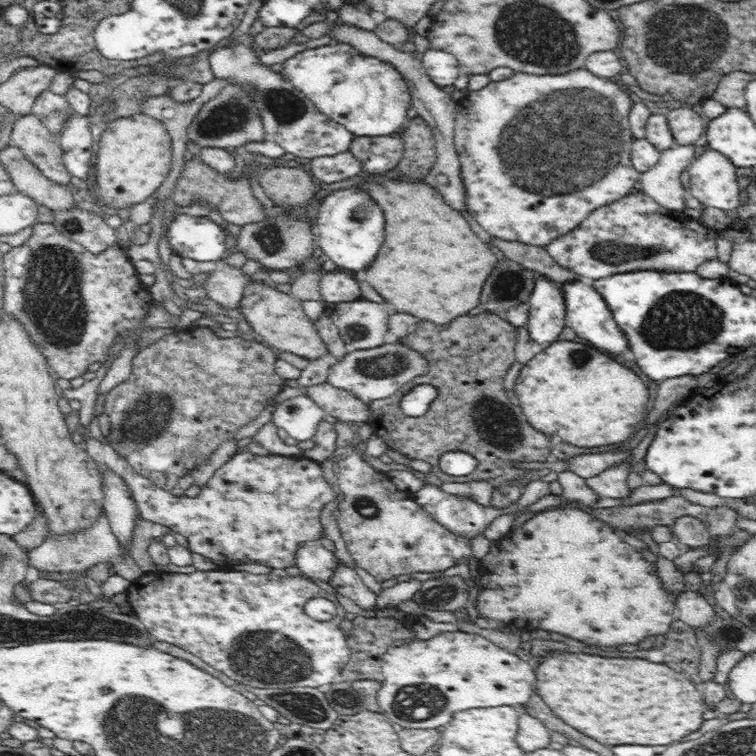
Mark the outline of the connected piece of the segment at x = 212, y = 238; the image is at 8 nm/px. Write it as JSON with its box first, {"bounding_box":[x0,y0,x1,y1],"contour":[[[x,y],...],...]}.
{"bounding_box":[167,215,226,262],"contour":[[[178,215],[167,229],[167,238],[174,252],[198,262],[220,260],[226,252],[224,229],[207,216]]]}

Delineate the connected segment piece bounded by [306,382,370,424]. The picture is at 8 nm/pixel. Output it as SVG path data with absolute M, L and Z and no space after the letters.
M328 382L306 388L306 396L320 406L326 415L348 424L369 423L369 406L348 390L341 390Z

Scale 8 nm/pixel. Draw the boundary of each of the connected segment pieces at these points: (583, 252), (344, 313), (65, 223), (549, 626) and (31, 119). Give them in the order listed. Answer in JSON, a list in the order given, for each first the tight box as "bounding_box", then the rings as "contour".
[{"bounding_box":[544,190,718,283],"contour":[[[640,190],[594,210],[578,228],[554,238],[544,248],[556,263],[592,283],[598,278],[634,270],[695,272],[700,264],[718,260],[714,239],[714,230],[698,223],[682,211],[660,206]]]},{"bounding_box":[328,298,388,350],"contour":[[[360,298],[352,302],[328,304],[328,315],[338,327],[340,337],[356,350],[369,350],[384,345],[388,314],[384,304]]]},{"bounding_box":[52,206,116,254],"contour":[[[75,206],[70,210],[52,211],[54,220],[52,224],[56,230],[84,246],[94,254],[103,253],[116,242],[116,232],[105,221],[102,215],[90,213]]]},{"bounding_box":[476,505,677,648],"contour":[[[572,505],[538,511],[519,528],[491,541],[490,552],[481,562],[484,570],[496,578],[479,578],[476,610],[481,618],[501,622],[512,629],[546,630],[580,640],[588,646],[614,648],[624,644],[638,645],[646,636],[660,639],[675,620],[677,600],[664,589],[655,562],[644,559],[642,551],[636,551],[630,543],[624,542],[612,525]]]},{"bounding_box":[11,112,71,185],"contour":[[[32,112],[14,121],[11,144],[21,149],[46,178],[68,185],[71,175],[62,162],[60,143],[59,136],[52,134]]]}]

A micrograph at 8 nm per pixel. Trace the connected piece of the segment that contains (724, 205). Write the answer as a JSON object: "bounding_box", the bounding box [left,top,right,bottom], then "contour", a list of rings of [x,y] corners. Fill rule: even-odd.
{"bounding_box":[687,147,743,212],"contour":[[[703,147],[687,168],[690,176],[688,192],[704,207],[712,206],[724,212],[736,210],[743,198],[736,168],[724,154]]]}

